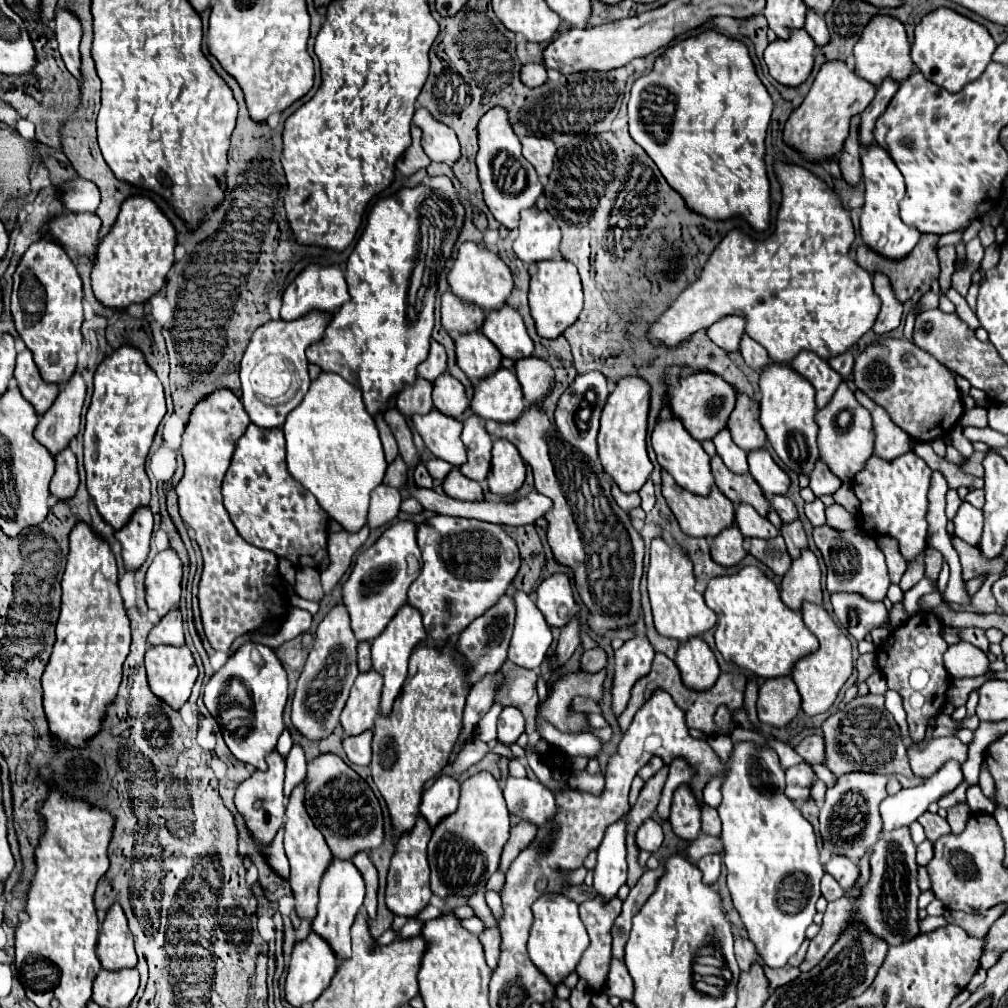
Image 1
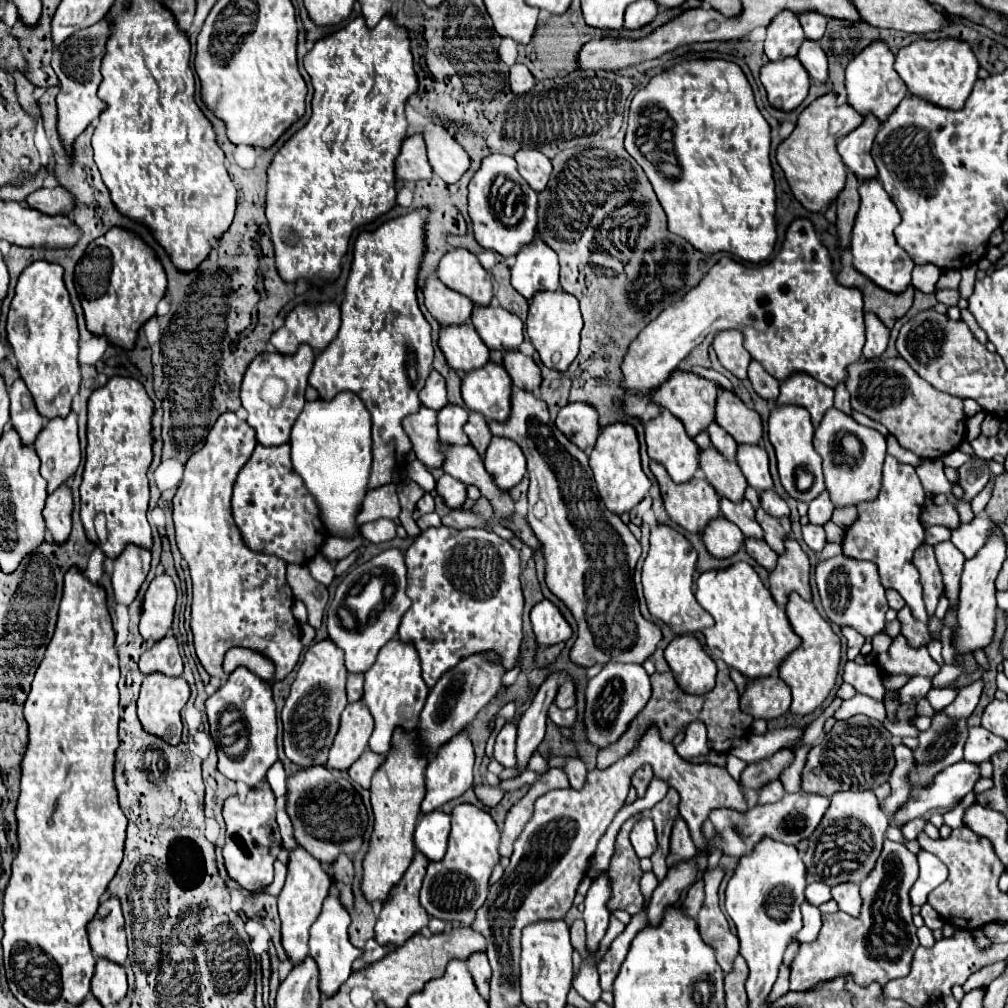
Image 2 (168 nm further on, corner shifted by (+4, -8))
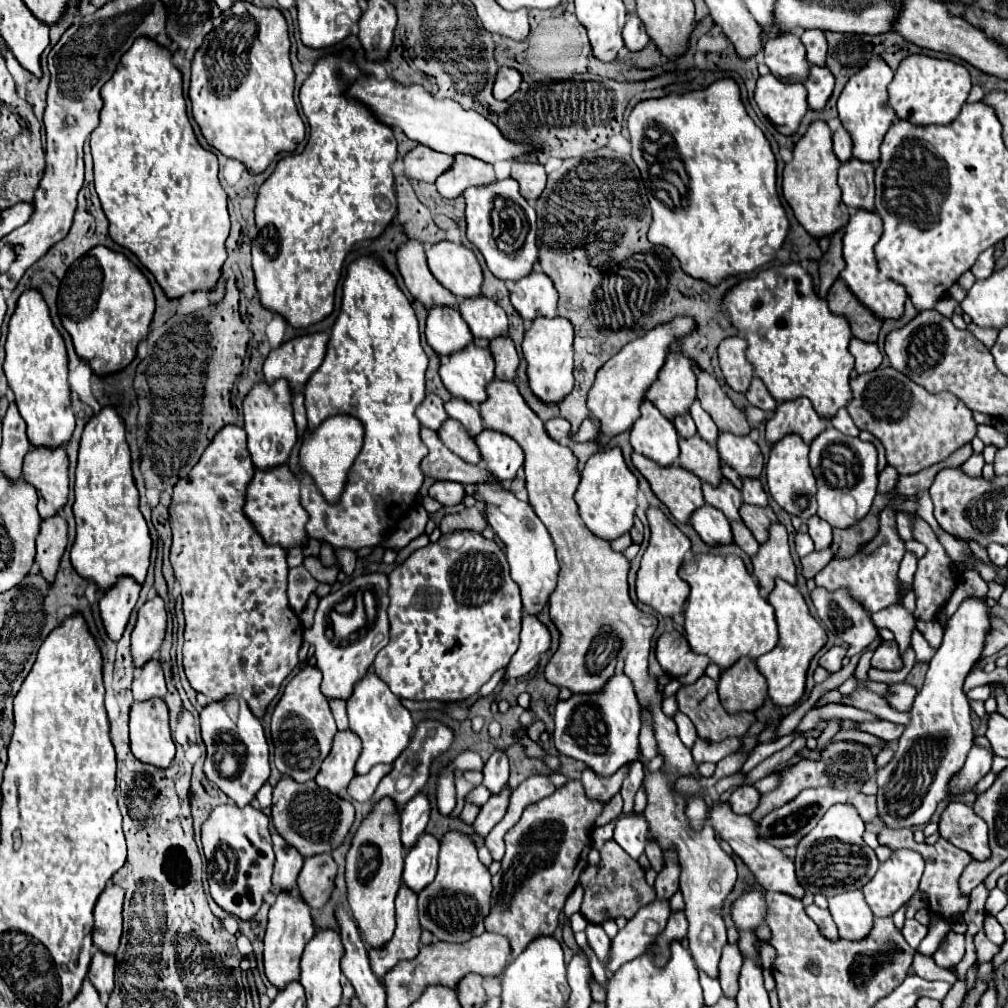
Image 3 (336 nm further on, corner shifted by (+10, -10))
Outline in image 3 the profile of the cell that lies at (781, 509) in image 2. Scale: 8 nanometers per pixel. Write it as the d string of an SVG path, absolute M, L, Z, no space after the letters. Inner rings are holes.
M743 479L743 487L741 487L741 497L743 503L751 503L751 505L759 505L765 507L767 505L767 493L763 491L759 479Z

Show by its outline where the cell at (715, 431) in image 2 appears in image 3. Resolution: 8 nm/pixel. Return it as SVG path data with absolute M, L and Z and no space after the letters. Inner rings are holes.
M695 401L695 403L689 407L689 413L691 413L691 417L693 417L695 425L697 425L697 433L699 433L707 443L715 445L715 443L717 443L717 435L719 435L719 429L717 429L717 425L713 423L713 419L701 409L701 403Z

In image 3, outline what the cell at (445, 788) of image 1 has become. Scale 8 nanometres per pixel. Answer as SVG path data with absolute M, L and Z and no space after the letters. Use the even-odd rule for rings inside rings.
M423 833L423 837L419 837L417 845L413 847L413 851L405 855L403 883L413 893L421 893L421 889L425 889L425 885L429 885L435 879L437 857L439 857L437 839L429 833Z

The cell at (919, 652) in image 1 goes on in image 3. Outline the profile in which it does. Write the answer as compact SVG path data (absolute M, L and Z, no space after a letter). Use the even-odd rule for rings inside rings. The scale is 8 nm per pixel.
M883 641L877 651L871 657L871 667L875 669L887 669L887 671L897 671L903 667L903 661L897 651L895 641Z

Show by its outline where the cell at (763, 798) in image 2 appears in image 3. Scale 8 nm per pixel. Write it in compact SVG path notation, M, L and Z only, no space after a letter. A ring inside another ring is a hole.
M739 787L731 793L729 797L729 807L733 809L733 813L737 815L749 815L753 813L753 809L759 805L759 791L755 787Z

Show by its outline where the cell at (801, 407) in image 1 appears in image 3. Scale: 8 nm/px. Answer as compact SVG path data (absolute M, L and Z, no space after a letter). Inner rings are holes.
M787 435L783 437L779 443L773 445L771 449L771 457L767 461L767 487L771 497L789 513L789 515L797 515L801 519L809 519L817 513L817 501L815 501L815 477L811 473L809 461L807 461L807 453L809 453L809 445L805 445L801 441L801 437L797 435ZM795 497L807 497L807 505L799 507L795 503Z

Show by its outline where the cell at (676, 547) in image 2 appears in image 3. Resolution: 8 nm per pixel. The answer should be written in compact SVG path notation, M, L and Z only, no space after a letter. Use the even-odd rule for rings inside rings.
M649 507L647 519L651 525L651 539L637 571L637 597L641 603L653 607L663 617L671 617L675 613L683 613L683 605L689 595L689 585L679 577L677 571L685 561L687 553L691 551L691 541L679 531L675 523L671 523L671 519L661 509Z

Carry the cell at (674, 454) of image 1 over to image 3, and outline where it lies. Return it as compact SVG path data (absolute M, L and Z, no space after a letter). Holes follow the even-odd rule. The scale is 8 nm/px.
M651 401L641 403L641 417L631 427L633 451L659 465L673 465L679 457L679 435L673 423L659 413Z

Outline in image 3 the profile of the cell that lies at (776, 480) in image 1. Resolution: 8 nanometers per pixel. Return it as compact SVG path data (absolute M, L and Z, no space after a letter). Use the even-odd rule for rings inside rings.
M719 433L717 451L719 457L741 477L759 477L763 471L763 455L749 435Z

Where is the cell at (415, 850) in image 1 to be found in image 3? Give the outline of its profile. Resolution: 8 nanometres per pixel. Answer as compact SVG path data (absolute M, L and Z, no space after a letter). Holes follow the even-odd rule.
M405 885L395 897L397 909L397 929L393 939L383 949L369 949L371 971L383 983L385 973L397 965L397 961L409 961L419 953L421 925L417 917L417 895Z

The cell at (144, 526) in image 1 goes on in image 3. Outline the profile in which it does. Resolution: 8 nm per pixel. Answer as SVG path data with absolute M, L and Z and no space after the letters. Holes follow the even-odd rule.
M121 577L119 583L107 591L107 595L99 601L99 613L105 627L105 633L109 639L119 641L125 625L129 621L129 615L137 603L141 585L131 581L129 577Z

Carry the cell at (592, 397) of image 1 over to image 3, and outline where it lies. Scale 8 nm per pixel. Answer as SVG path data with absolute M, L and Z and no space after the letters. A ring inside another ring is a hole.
M561 417L549 419L549 421L545 423L545 431L547 431L549 437L551 437L553 441L557 441L557 443L561 443L561 441L565 441L565 439L569 437L569 429L571 429L569 421L565 421L565 419L561 419Z

